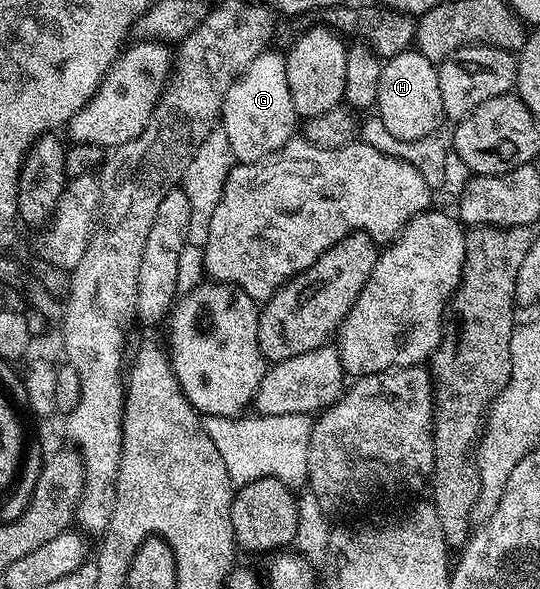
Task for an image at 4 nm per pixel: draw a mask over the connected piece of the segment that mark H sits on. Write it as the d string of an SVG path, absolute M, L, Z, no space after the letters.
M411 48L404 53L388 58L383 61L380 72L380 88L378 89L378 100L376 111L382 126L387 130L391 139L399 142L416 142L426 140L438 126L438 121L443 121L442 101L440 100L440 80L438 79L438 66L429 62L417 49Z

